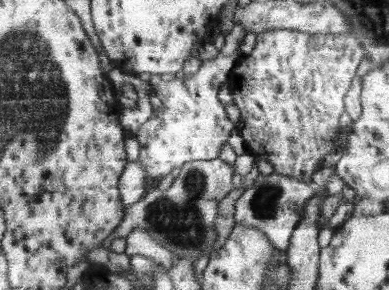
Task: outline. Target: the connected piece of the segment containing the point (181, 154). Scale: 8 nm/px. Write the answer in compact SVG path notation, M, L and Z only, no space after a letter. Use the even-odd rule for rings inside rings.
M235 25L229 33L225 34L225 45L220 49L216 60L204 61L198 74L186 76L186 83L190 87L190 99L172 99L164 101L162 105L154 105L153 109L162 109L162 123L152 123L152 117L142 124L135 135L140 145L138 159L142 160L147 177L162 179L168 173L176 174L186 164L200 160L213 160L220 158L222 148L228 143L232 131L237 130L237 125L232 125L228 119L224 103L218 99L218 91L222 83L229 81L230 71L235 69L242 55L238 53L242 41L246 39L247 29L244 26ZM172 111L176 113L176 119L182 119L182 123L190 125L172 125Z

